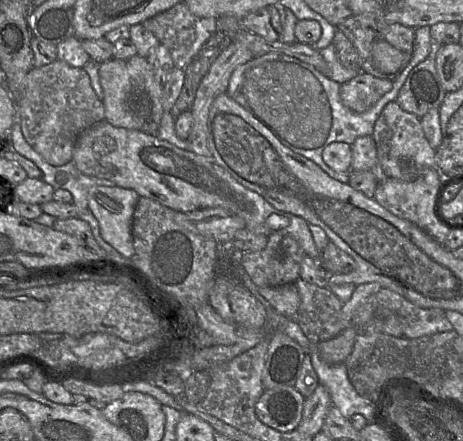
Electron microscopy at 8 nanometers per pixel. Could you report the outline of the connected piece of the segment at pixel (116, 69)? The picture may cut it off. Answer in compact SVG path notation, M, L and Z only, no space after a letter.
M135 55L129 59L111 59L100 63L99 79L103 90L104 120L114 127L143 131L144 119L131 108L134 90L145 90L152 103L152 120L160 124L164 109L162 107L163 87L156 81L152 68L146 58Z

